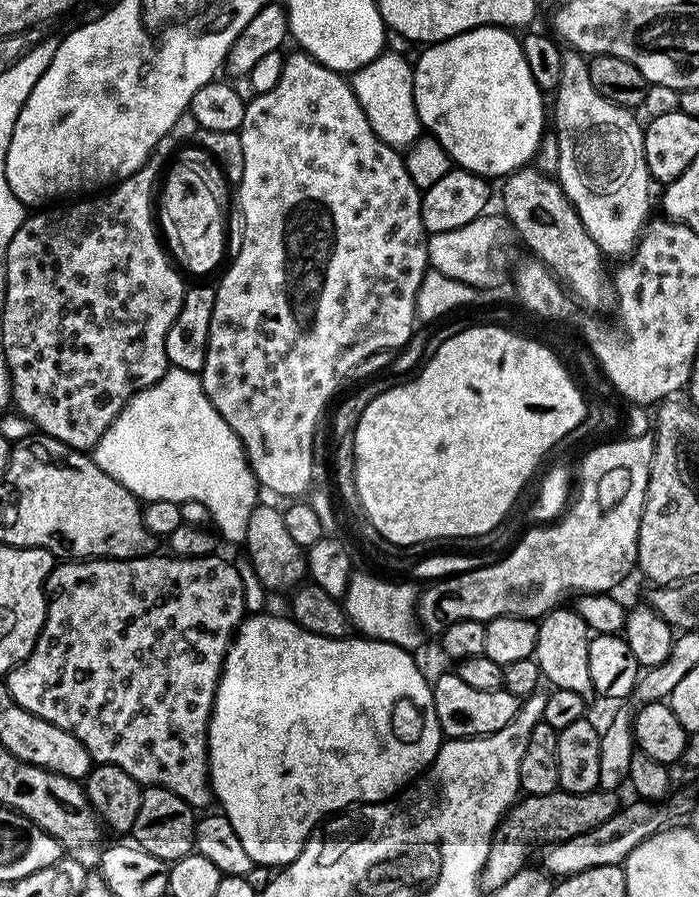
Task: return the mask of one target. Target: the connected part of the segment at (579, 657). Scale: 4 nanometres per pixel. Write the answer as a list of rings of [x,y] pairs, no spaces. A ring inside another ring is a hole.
[[[557,606],[537,623],[538,642],[534,659],[540,667],[540,675],[556,688],[573,692],[576,696],[593,695],[590,678],[590,629],[587,622],[576,612],[575,607]]]

